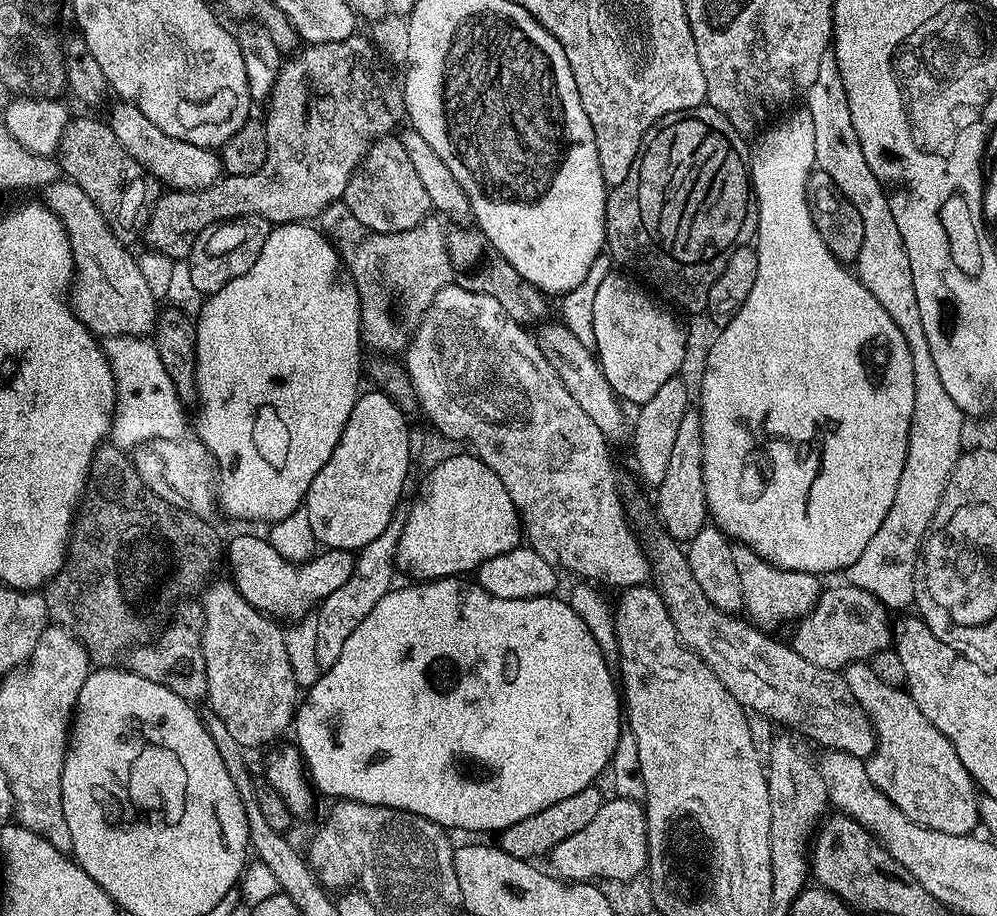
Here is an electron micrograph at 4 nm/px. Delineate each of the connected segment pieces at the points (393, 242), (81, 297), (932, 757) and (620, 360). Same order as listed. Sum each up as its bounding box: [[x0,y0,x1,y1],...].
[[318,202,454,354],[42,178,158,338],[842,662,980,836],[594,275,688,406]]

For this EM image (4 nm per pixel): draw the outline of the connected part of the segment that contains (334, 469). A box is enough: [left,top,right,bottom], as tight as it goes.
[304,391,413,552]

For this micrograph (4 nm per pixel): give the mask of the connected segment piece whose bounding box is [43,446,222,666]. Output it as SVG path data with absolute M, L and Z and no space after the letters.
M97 448L90 472L100 481L96 488L94 484L87 489L83 507L74 521L64 564L60 573L48 581L43 597L49 621L78 637L93 665L112 666L126 650L155 640L169 623L172 607L196 591L199 593L213 579L212 571L222 560L222 540L220 544L220 536L209 521L172 508L148 491L131 459L119 448Z

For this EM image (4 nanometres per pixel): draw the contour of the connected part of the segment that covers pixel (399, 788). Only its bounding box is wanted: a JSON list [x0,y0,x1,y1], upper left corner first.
[294,578,622,833]

